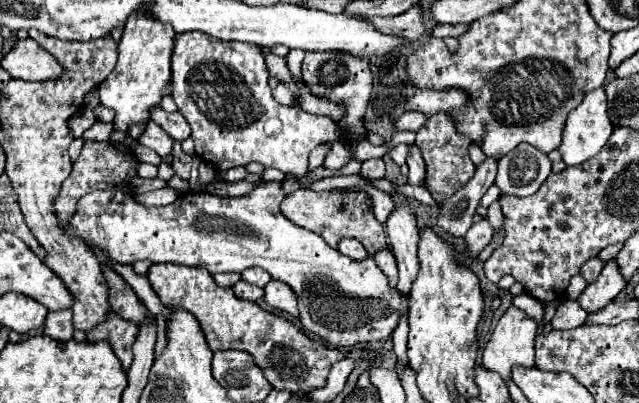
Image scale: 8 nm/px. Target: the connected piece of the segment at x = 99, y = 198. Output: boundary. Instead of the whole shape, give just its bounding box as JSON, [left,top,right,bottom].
[65,182,407,348]

